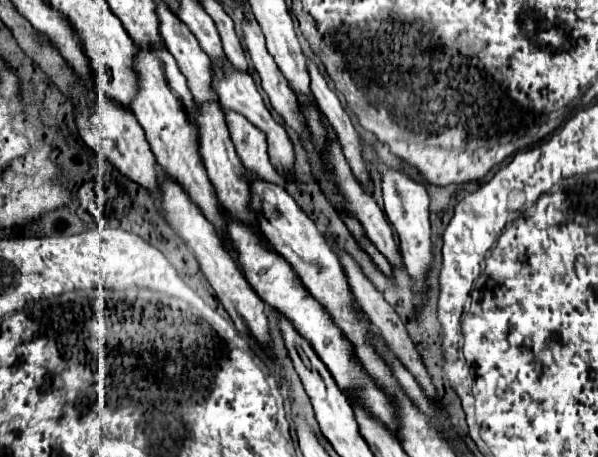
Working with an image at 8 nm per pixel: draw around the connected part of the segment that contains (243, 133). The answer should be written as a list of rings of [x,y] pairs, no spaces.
[[[226,110],[226,122],[232,136],[232,142],[236,146],[236,152],[242,160],[242,164],[254,172],[260,180],[266,180],[270,184],[278,184],[282,188],[288,188],[286,180],[278,176],[276,168],[268,160],[266,152],[266,136],[254,124],[250,124],[242,114],[234,110]]]

